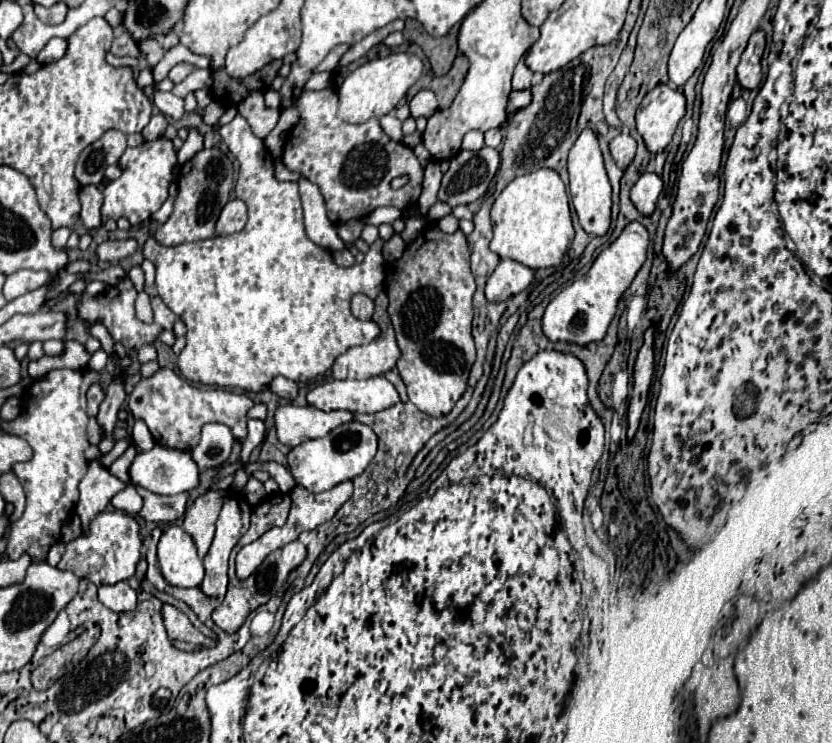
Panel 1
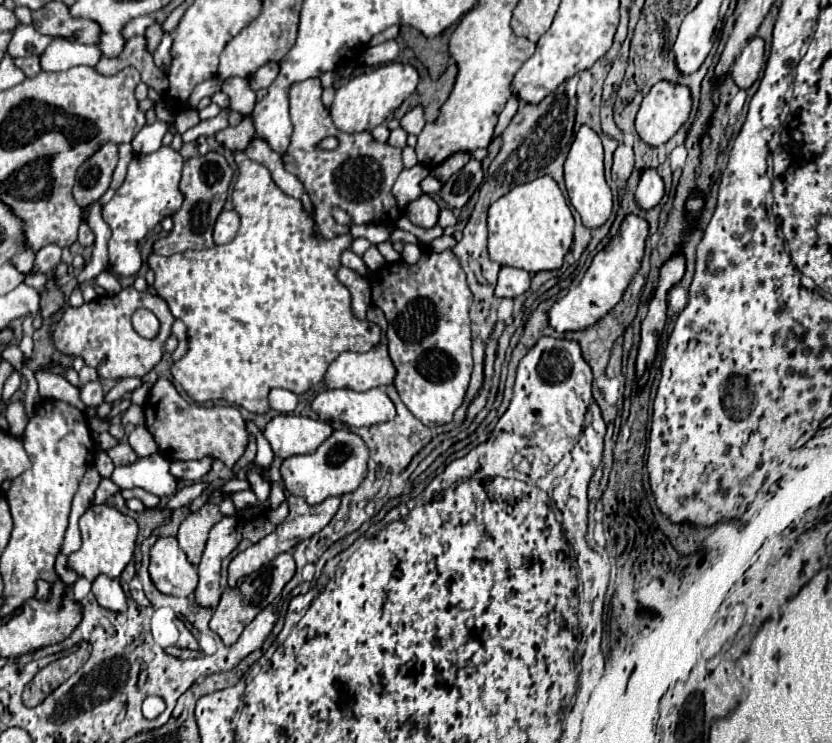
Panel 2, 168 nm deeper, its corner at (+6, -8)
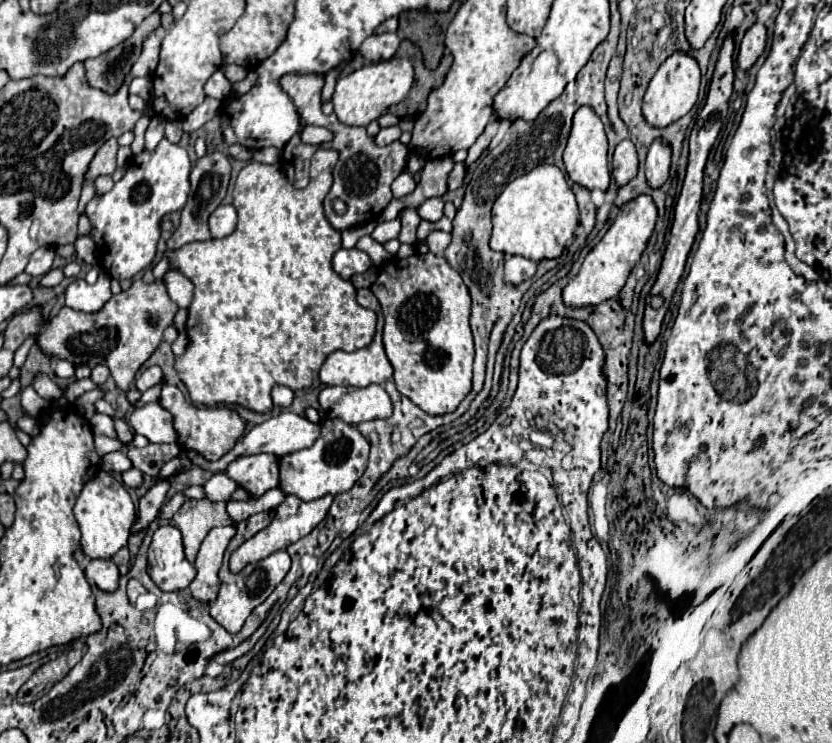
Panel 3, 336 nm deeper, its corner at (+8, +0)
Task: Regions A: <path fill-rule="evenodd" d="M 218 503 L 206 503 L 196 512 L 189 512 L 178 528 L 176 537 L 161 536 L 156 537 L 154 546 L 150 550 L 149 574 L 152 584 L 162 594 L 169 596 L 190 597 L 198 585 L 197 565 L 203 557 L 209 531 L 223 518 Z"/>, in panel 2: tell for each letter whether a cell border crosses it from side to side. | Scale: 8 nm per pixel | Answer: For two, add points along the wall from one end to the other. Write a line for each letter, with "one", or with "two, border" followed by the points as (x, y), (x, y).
A: two, border (176, 536), (178, 546), (196, 567)

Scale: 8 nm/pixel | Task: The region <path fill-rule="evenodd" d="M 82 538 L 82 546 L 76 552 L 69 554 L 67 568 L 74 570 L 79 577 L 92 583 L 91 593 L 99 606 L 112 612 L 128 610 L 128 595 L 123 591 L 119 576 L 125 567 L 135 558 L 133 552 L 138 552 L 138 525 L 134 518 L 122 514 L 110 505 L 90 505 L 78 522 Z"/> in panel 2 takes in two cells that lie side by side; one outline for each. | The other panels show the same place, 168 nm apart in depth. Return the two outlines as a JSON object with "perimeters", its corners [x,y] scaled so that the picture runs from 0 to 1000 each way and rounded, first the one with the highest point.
{"perimeters":[[[[108,680],[94,703],[99,724],[99,735],[91,743],[83,746],[81,764],[89,767],[95,777],[113,783],[119,774],[142,779],[150,763],[162,751],[160,743],[166,743],[166,707],[161,697],[147,692],[132,680]]],[[[119,774],[111,783],[109,798],[119,816],[135,824],[151,824],[154,821],[154,801],[148,795],[143,779]]]]}

